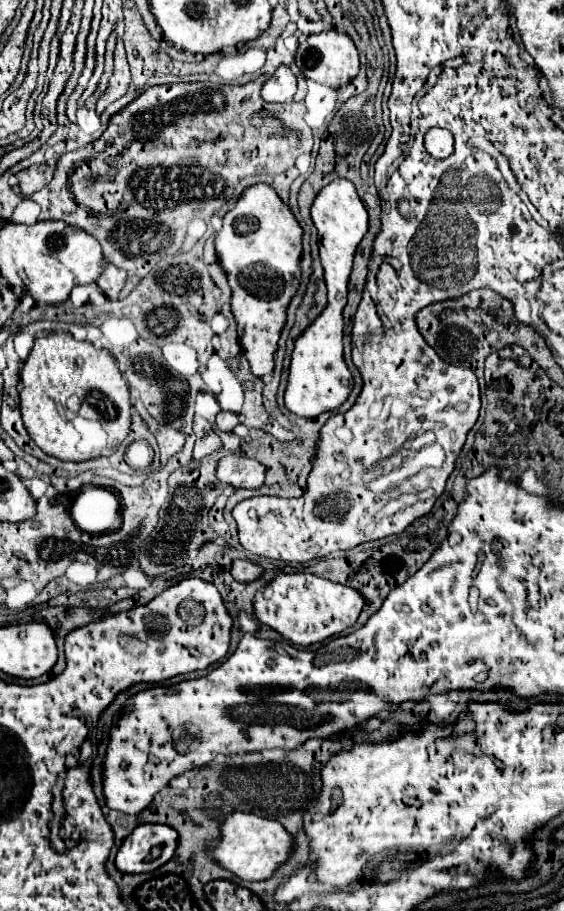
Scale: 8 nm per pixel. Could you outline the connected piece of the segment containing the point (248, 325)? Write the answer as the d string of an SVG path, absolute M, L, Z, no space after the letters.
M264 183L248 187L234 209L224 215L224 225L216 233L216 253L220 265L228 275L232 287L232 313L238 325L238 337L244 349L244 355L250 363L250 369L256 377L272 375L274 371L274 353L278 349L278 339L282 327L286 325L286 309L296 295L302 279L300 257L302 257L302 227L296 221L290 207L278 197L278 193Z

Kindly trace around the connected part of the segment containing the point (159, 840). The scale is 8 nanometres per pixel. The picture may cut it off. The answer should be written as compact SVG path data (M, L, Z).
M138 825L122 843L116 867L122 873L152 873L172 859L178 833L170 825Z

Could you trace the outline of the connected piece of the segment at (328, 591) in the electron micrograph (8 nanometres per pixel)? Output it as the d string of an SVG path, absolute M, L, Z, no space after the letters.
M308 573L278 575L270 585L262 587L254 599L256 617L270 625L274 631L280 631L286 641L300 647L308 647L350 629L356 623L362 607L364 599L352 587L332 583Z

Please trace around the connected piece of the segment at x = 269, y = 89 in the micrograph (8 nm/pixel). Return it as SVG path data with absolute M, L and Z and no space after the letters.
M280 65L262 87L262 97L268 103L288 103L292 101L294 93L296 93L296 75L290 65Z

